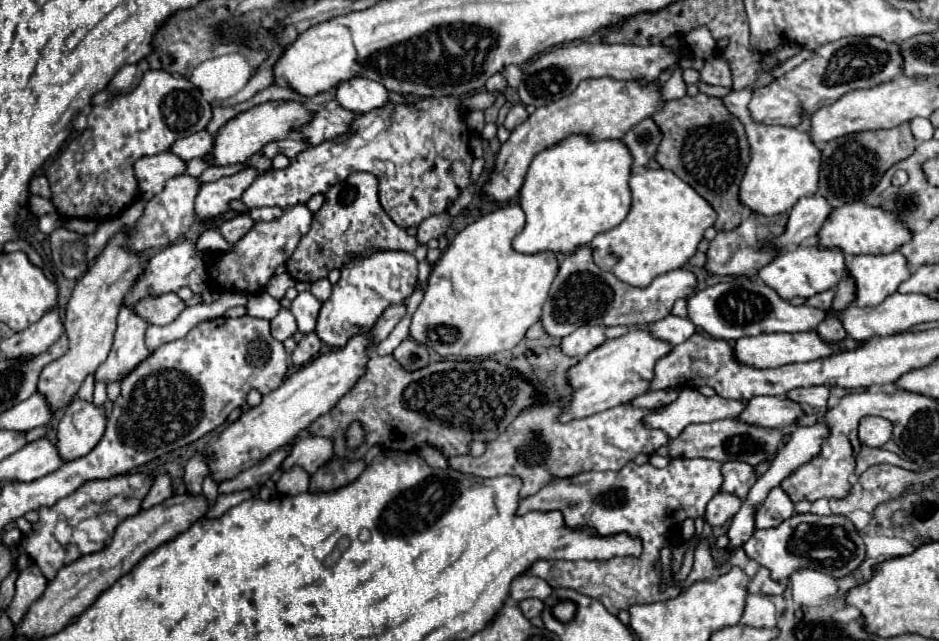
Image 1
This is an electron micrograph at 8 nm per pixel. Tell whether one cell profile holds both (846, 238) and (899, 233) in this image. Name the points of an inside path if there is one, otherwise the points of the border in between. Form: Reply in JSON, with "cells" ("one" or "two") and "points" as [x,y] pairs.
{"cells":"one","points":[[851,234],[872,229]]}

